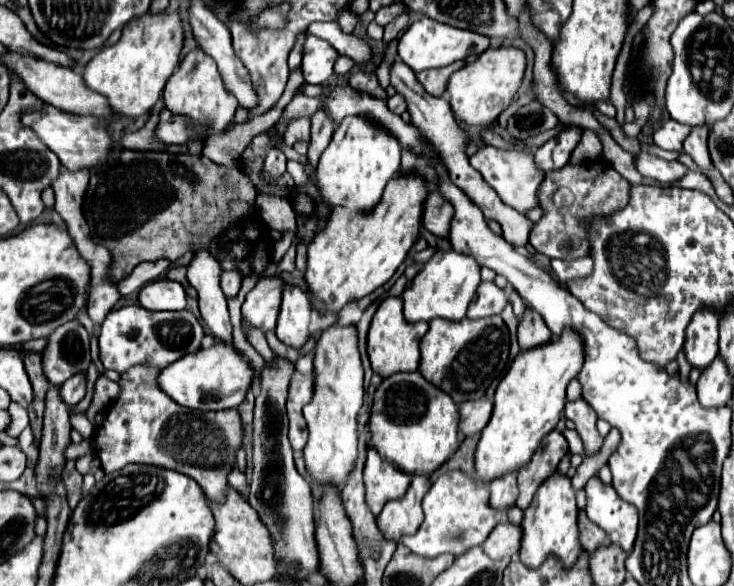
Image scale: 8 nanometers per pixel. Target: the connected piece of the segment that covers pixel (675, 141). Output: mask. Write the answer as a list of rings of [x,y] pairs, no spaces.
[[[666,118],[660,122],[660,126],[654,130],[654,144],[662,150],[682,150],[682,142],[688,136],[688,126],[680,124],[672,118]]]

